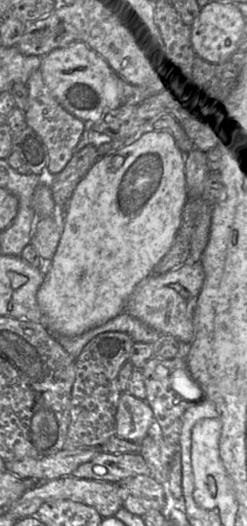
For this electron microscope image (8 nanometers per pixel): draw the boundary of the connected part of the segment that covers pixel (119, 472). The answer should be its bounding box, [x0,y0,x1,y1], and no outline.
[71,452,150,482]

